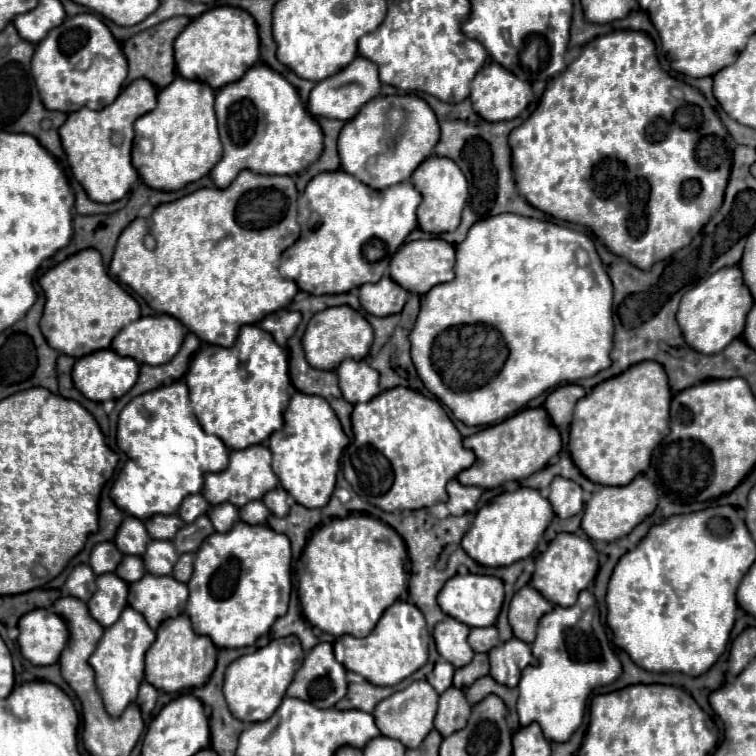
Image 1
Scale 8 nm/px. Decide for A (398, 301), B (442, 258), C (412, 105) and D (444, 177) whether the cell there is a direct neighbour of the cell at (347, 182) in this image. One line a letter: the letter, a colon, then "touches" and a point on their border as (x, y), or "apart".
A: touches (372, 282)
B: touches (393, 256)
C: touches (367, 184)
D: touches (419, 202)

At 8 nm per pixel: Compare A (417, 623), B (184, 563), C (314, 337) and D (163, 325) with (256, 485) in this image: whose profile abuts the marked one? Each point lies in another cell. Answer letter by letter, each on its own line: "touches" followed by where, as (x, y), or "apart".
A: apart
B: apart
C: apart
D: apart

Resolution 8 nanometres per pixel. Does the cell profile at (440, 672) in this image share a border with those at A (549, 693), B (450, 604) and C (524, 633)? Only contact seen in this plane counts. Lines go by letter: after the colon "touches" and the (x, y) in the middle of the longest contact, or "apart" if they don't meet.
A: apart
B: apart
C: apart

